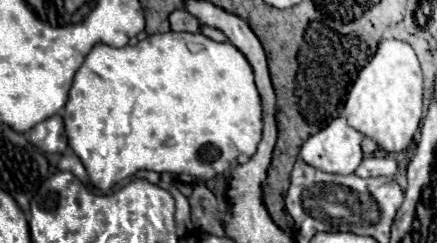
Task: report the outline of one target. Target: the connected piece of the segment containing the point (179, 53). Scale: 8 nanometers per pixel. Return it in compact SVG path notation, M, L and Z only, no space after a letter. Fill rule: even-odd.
M168 31L150 35L122 49L96 43L76 71L64 107L64 125L68 145L84 163L92 185L102 189L102 193L108 193L142 169L170 173L180 183L196 183L226 173L230 167L246 163L256 153L262 135L262 99L248 59L244 59L232 43ZM208 145L218 149L218 155L210 163L202 159L202 149Z

